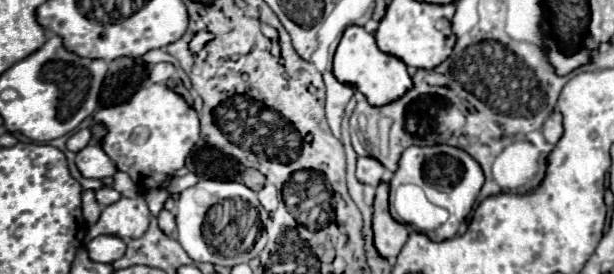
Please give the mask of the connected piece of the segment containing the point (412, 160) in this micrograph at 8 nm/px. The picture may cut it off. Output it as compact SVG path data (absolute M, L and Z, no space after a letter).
M447 144L409 146L407 150L403 150L403 154L399 158L399 166L397 166L397 170L389 182L391 194L401 184L417 184L425 190L427 198L435 206L447 206L449 220L443 226L439 226L435 232L429 234L431 240L443 242L443 240L449 240L457 234L461 222L471 212L473 202L475 202L475 198L483 186L483 170L473 156L469 156L465 150L455 148L455 146L447 146Z

